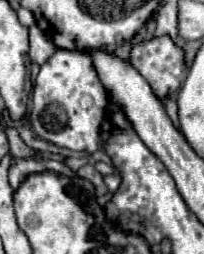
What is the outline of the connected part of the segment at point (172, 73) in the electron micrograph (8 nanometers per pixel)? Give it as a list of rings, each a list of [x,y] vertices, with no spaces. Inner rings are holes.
[[[152,37],[132,49],[132,65],[146,77],[160,99],[176,95],[186,73],[184,53],[170,37]]]

